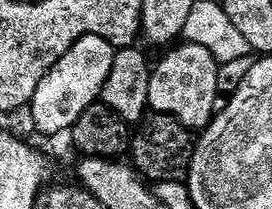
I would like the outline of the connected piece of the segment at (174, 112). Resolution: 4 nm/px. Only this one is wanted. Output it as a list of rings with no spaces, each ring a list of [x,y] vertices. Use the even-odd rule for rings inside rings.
[[[184,42],[183,47],[176,46],[159,64],[154,64],[149,81],[148,108],[160,115],[171,118],[190,129],[192,132],[202,132],[211,124],[217,114],[215,99],[220,98],[219,69],[213,53],[201,45]],[[179,47],[179,48],[178,48]]]

